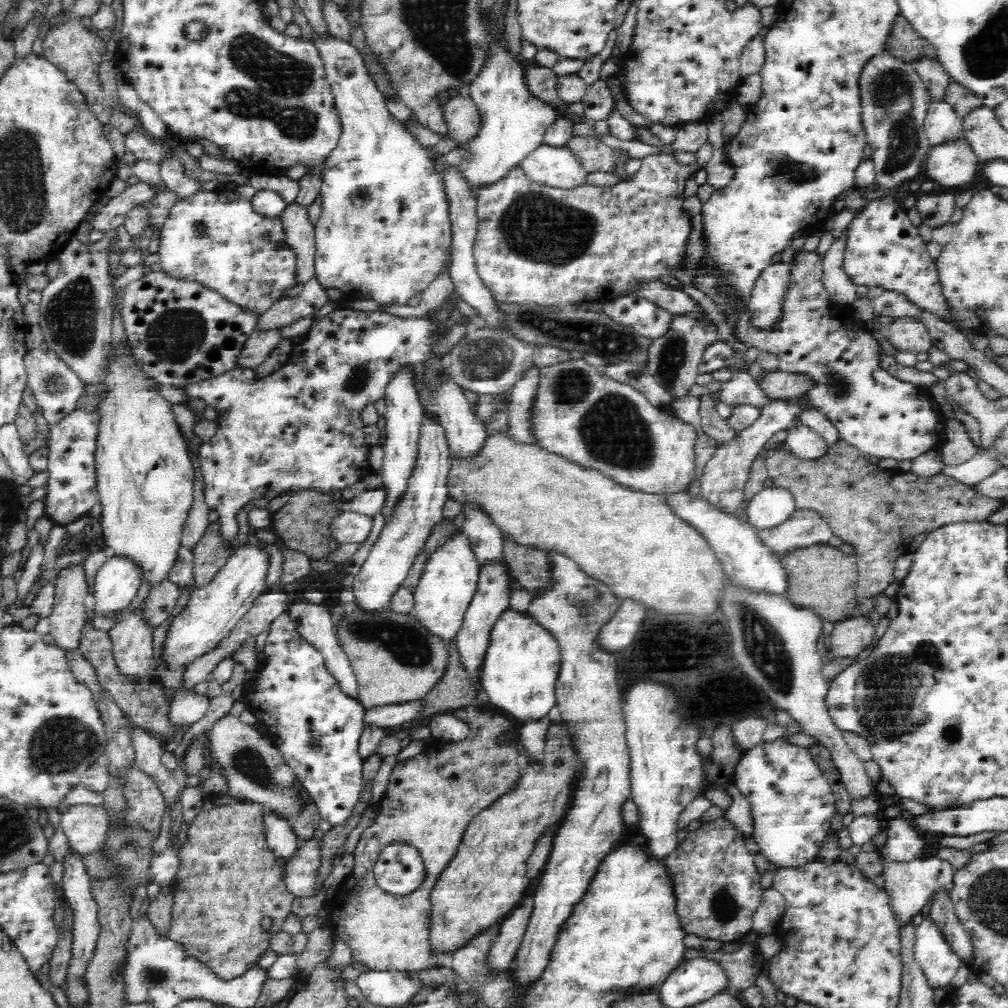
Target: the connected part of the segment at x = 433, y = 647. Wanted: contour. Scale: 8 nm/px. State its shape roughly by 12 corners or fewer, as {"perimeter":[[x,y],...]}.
{"perimeter":[[413,615],[333,618],[365,710],[426,698],[447,645]]}

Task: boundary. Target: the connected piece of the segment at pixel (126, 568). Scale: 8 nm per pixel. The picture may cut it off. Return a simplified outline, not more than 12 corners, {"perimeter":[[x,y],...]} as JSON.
{"perimeter":[[113,555],[94,578],[90,603],[100,616],[126,608],[140,584],[140,563]]}

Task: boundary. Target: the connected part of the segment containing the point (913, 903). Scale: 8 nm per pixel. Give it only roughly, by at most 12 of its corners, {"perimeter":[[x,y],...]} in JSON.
{"perimeter":[[938,856],[882,862],[898,931],[956,868]]}

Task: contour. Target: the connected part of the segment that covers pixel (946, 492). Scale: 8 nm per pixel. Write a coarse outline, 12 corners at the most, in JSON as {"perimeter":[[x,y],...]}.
{"perimeter":[[846,440],[766,452],[769,482],[854,548],[861,616],[920,534],[1005,501],[885,472]]}

